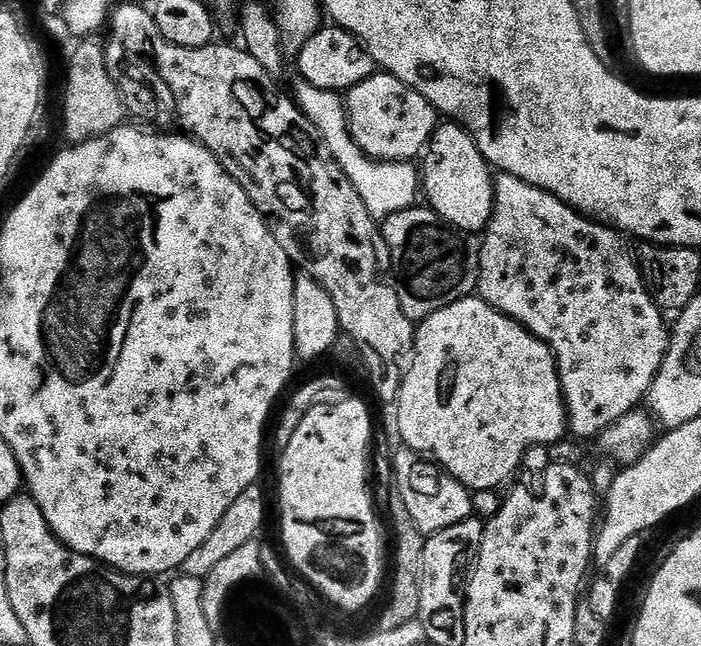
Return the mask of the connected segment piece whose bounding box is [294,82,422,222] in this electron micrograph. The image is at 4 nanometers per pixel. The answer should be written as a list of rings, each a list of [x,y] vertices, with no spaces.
[[[303,82],[297,85],[296,92],[294,91],[296,103],[316,128],[316,135],[324,141],[346,178],[354,182],[354,190],[358,190],[362,203],[366,205],[366,210],[370,210],[373,218],[382,222],[390,214],[417,207],[418,197],[422,192],[422,176],[417,165],[412,162],[386,162],[370,158],[357,146],[350,134],[345,97],[338,92],[318,90]]]

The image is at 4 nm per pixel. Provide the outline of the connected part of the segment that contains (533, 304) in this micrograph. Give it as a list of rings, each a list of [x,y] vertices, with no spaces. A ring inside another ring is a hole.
[[[503,174],[495,177],[496,182],[496,205],[492,211],[492,221],[489,222],[482,239],[484,244],[480,249],[480,282],[478,295],[490,306],[494,306],[502,314],[506,314],[511,320],[517,320],[529,332],[535,334],[539,340],[546,342],[550,350],[556,356],[556,368],[560,372],[560,385],[564,391],[564,406],[568,410],[568,432],[577,441],[588,442],[588,439],[599,437],[618,418],[622,418],[627,412],[635,412],[641,407],[642,401],[647,397],[650,386],[658,374],[658,370],[664,365],[664,359],[668,353],[669,325],[664,325],[665,313],[657,306],[655,298],[649,292],[644,283],[644,273],[641,265],[632,257],[630,249],[624,245],[625,237],[615,228],[607,224],[598,224],[595,220],[589,220],[581,212],[576,212],[569,204],[554,198],[546,190],[538,186],[530,186],[522,178],[514,178]]]

